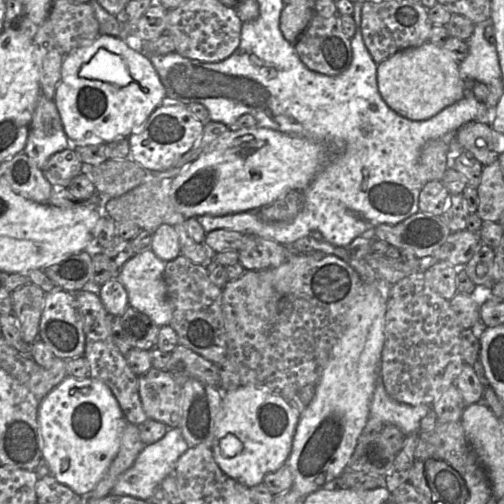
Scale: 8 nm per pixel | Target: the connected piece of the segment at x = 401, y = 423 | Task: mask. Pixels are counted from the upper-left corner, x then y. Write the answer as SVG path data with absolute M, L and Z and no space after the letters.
M379 376L370 403L369 417L379 419L384 424L393 424L407 436L419 432L420 420L430 409L431 405L411 406L393 400Z

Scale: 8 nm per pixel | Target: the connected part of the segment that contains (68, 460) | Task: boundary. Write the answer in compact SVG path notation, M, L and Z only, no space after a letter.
M66 376L43 398L38 408L37 418L42 432L42 458L49 465L50 475L77 495L88 495L105 476L116 457L122 431L127 424L112 391L102 381L90 376L84 379Z

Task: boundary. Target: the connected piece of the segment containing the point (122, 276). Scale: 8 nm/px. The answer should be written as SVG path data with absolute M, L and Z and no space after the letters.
M147 249L128 260L117 276L117 280L127 291L129 305L147 315L159 327L170 325L172 319L172 309L163 278L166 264L167 262L159 259L151 249Z

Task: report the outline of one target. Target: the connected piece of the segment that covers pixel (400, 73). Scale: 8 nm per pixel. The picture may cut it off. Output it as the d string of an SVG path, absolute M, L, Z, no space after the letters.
M431 42L399 51L377 66L379 93L398 115L412 121L427 120L464 97L459 63L451 53Z

